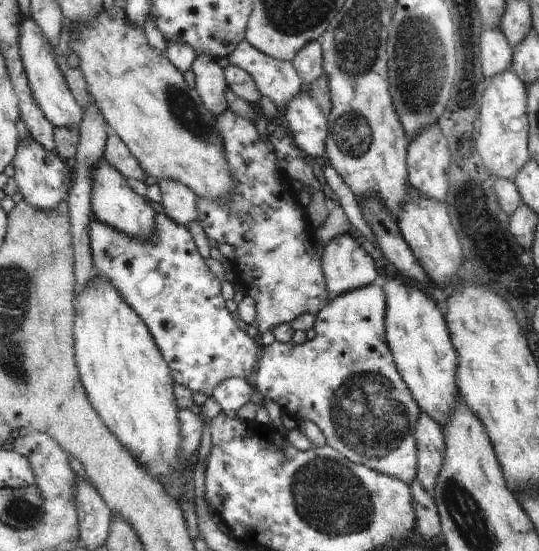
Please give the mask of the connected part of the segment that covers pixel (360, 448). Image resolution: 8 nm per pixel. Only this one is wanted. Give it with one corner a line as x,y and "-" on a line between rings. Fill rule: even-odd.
370,284
334,296
318,313
316,335
303,344
274,342
266,346
256,368
256,387
264,397
276,401
282,410
298,421
306,419
316,423
326,438
326,443
344,457
357,464
412,483
417,465
417,447
414,424
421,410
413,395
400,382
394,358
385,334
386,296
376,285
-
352,349
356,361
342,365
340,357

